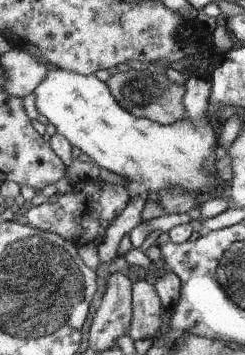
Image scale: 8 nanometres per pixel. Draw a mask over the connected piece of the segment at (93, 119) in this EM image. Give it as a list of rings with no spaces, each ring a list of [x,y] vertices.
[[[48,68],[42,82],[34,88],[34,106],[54,126],[55,132],[62,134],[71,146],[75,146],[89,156],[100,168],[104,168],[125,180],[120,184],[128,192],[128,204],[112,220],[105,230],[104,242],[98,243],[97,255],[102,264],[116,258],[120,238],[140,223],[142,205],[150,193],[178,188],[182,192],[192,192],[202,198],[213,192],[220,198],[228,185],[220,177],[225,162],[214,164],[217,148],[216,134],[204,118],[208,108],[211,76],[195,73],[184,81],[185,117],[172,124],[162,125],[136,118],[120,108],[110,94],[105,82],[94,75],[81,75],[62,69]]]

